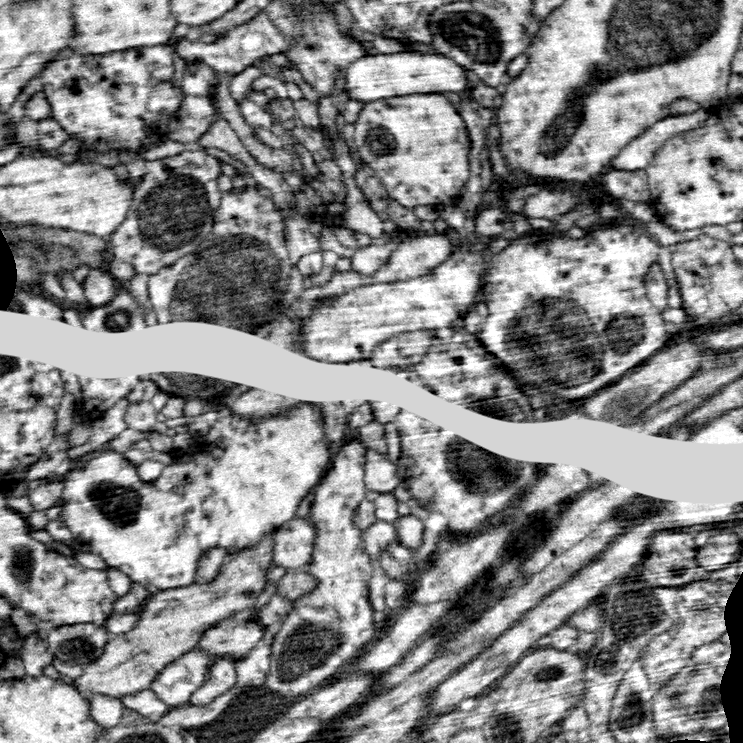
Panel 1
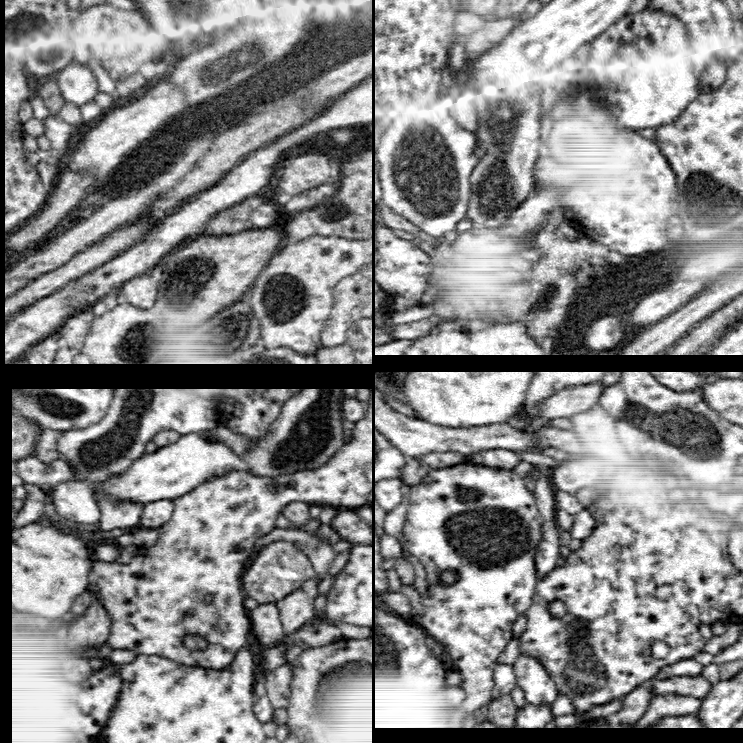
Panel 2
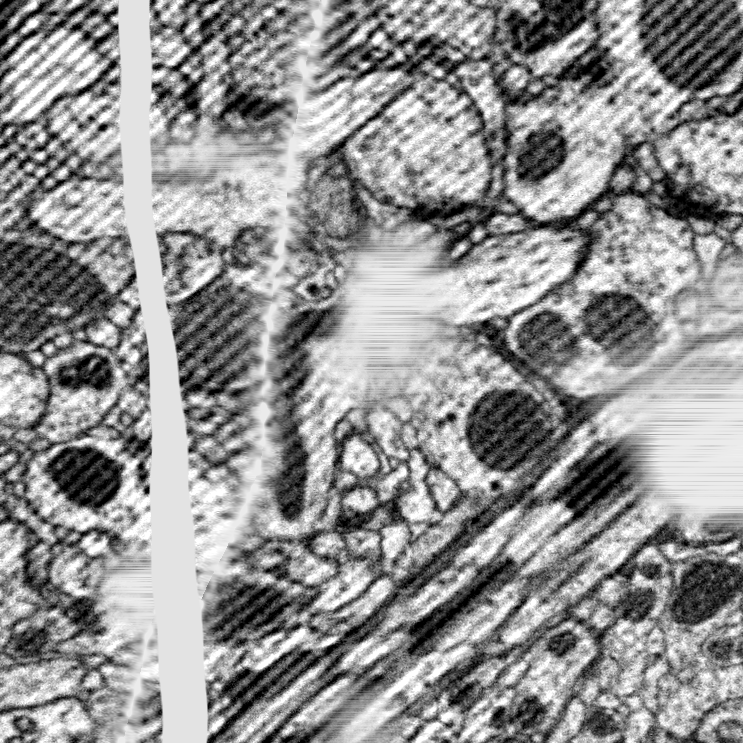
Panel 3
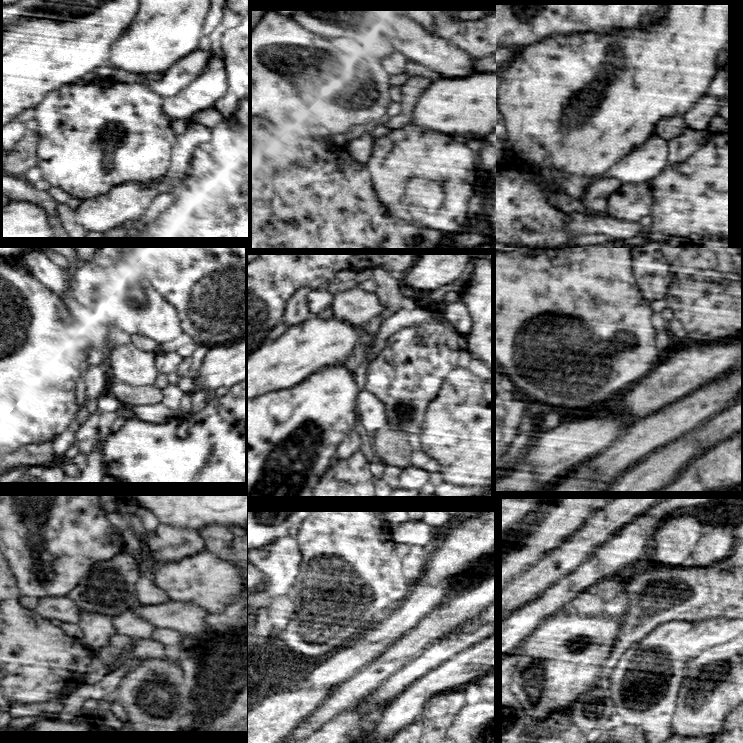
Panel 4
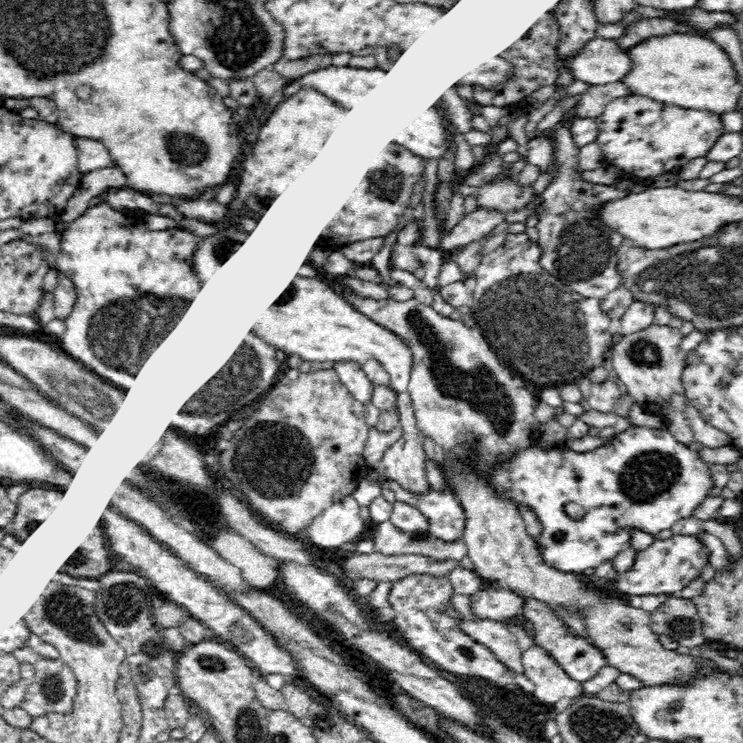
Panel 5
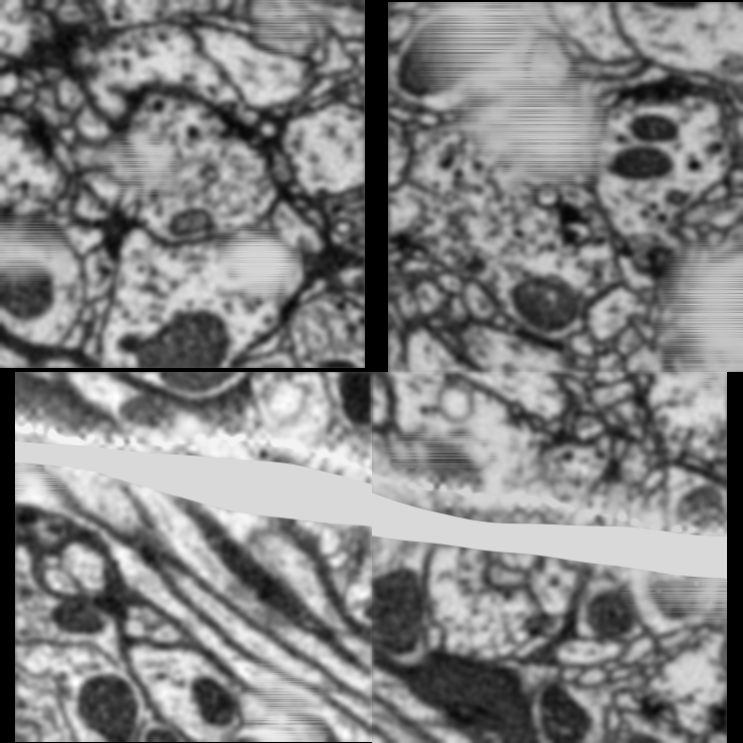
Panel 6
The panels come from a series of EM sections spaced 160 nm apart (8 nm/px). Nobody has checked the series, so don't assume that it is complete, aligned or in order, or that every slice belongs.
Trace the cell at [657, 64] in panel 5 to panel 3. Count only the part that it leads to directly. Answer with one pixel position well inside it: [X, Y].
[45, 67]

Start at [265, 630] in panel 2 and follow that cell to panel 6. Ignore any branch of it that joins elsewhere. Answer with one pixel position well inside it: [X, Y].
[100, 183]

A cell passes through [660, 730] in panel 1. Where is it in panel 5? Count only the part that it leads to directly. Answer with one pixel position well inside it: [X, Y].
[54, 687]

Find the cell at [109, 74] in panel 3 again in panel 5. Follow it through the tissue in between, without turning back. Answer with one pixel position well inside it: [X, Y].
[593, 101]

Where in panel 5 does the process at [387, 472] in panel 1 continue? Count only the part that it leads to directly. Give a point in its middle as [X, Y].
[446, 519]

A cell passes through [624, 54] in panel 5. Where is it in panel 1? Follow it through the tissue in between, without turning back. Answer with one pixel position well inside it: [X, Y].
[203, 2]

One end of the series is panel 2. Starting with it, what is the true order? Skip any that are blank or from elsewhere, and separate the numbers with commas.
2, 6, 4, 1, 5, 3

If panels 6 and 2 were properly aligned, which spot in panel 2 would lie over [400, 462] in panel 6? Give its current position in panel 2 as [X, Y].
[719, 80]

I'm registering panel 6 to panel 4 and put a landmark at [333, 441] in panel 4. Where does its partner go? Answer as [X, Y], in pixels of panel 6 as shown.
[404, 428]

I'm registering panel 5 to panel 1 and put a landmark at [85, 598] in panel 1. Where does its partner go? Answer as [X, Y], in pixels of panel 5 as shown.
[661, 575]

